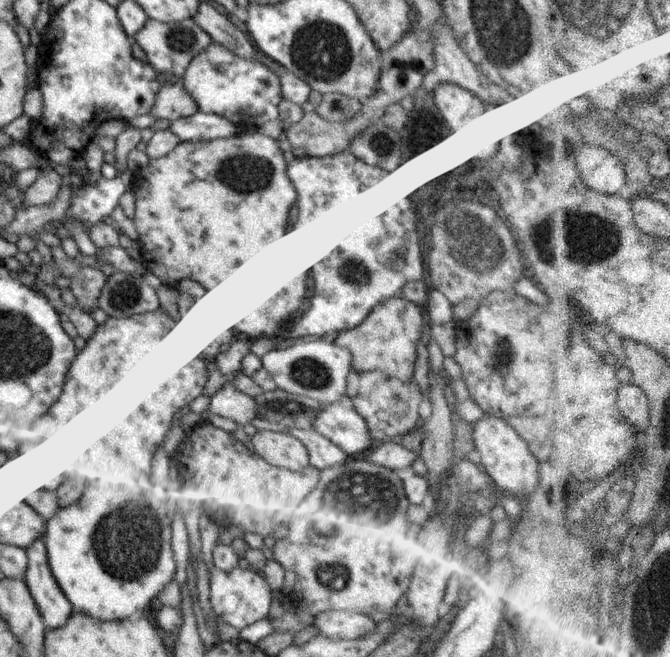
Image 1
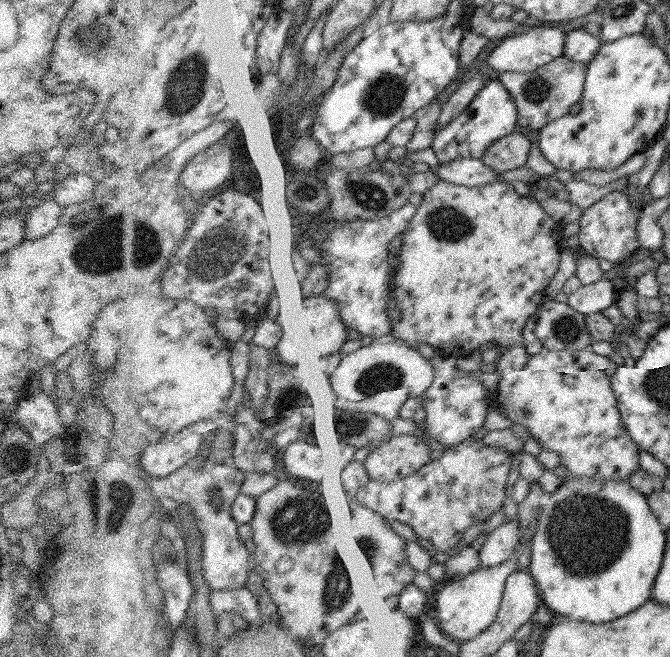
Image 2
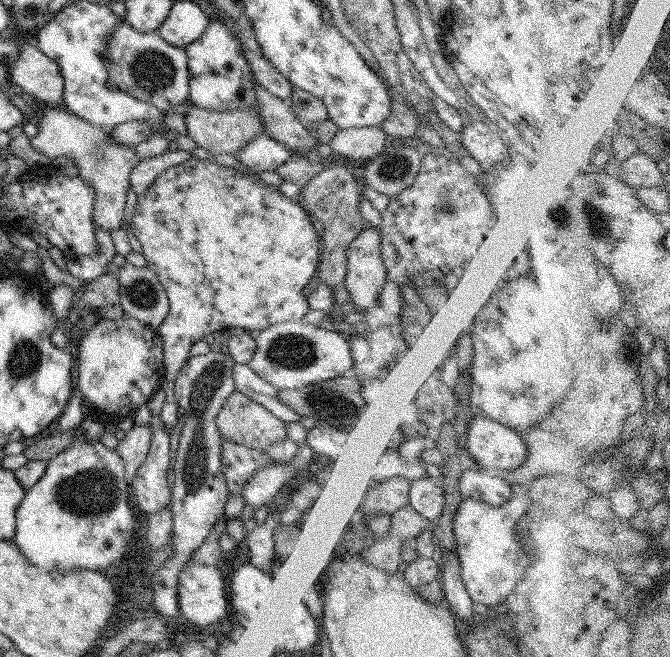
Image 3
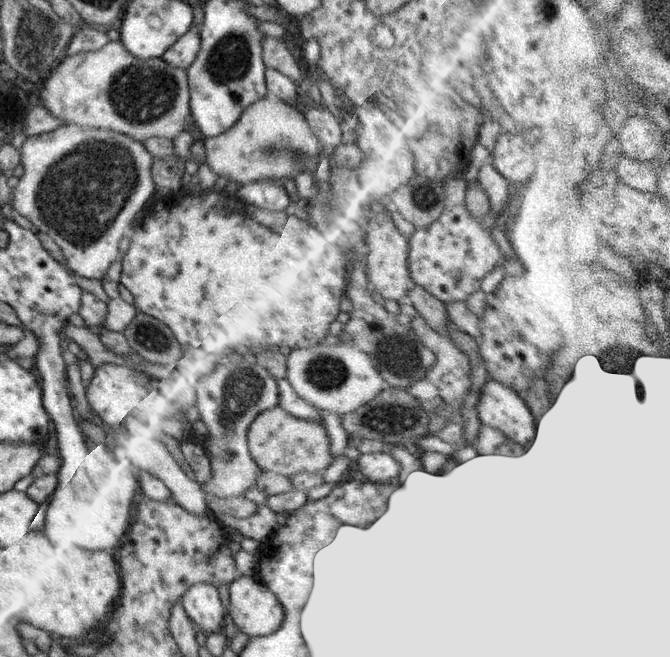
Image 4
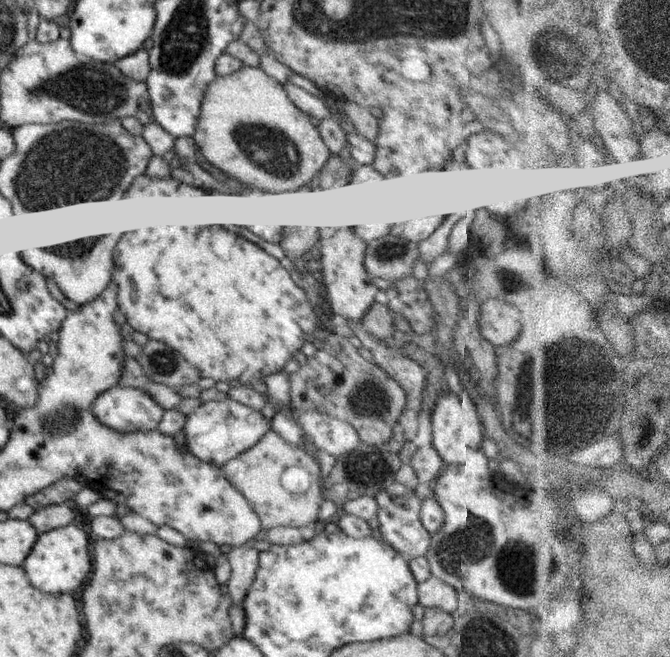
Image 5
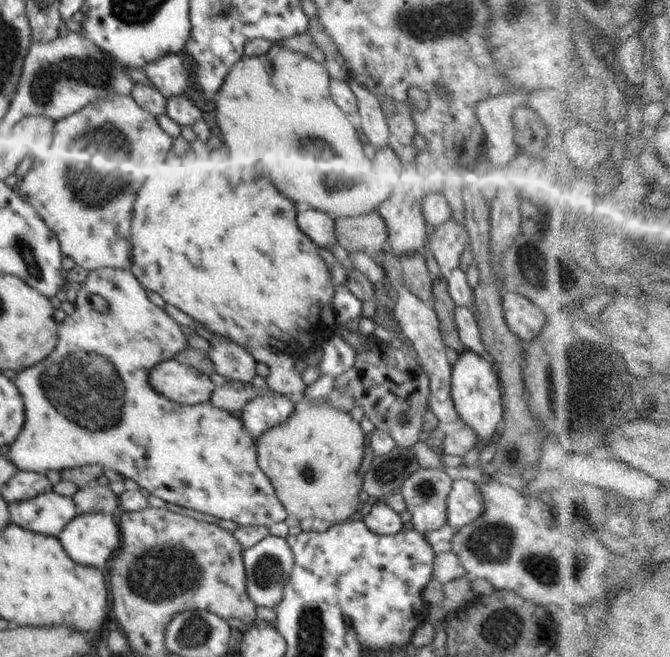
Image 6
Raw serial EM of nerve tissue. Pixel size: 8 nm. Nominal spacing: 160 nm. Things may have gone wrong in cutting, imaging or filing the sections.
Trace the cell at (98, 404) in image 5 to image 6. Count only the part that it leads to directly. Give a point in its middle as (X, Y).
(177, 381)

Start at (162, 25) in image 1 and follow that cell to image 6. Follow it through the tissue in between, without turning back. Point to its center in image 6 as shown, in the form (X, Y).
(86, 190)

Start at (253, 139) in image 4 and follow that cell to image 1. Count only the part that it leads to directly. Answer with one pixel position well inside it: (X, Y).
(173, 103)

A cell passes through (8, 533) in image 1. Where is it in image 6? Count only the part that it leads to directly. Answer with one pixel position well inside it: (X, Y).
(93, 403)

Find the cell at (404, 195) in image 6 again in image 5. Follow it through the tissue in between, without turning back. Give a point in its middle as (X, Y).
(349, 288)

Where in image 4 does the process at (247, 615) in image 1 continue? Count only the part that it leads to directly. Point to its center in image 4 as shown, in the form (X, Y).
(203, 605)

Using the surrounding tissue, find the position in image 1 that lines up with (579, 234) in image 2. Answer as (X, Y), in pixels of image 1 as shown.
(107, 187)

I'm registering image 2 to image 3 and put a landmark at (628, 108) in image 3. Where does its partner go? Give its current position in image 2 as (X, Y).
(75, 118)

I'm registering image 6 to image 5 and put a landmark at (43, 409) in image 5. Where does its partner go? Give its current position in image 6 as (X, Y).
(69, 372)

